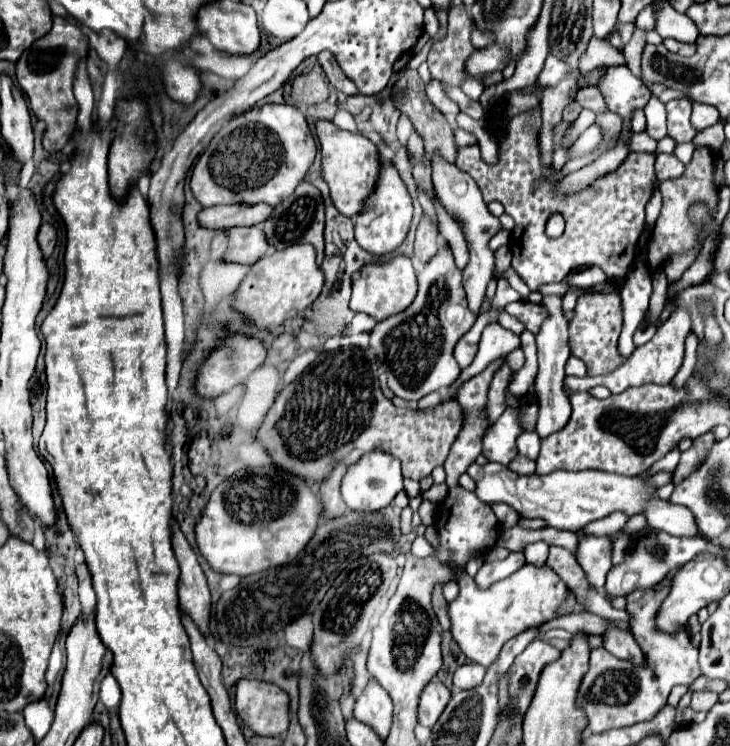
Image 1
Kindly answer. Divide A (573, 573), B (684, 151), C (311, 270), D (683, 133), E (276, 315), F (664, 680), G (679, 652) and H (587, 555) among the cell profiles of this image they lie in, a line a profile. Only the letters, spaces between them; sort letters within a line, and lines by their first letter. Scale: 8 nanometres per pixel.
A
B
C E
D
F G
H

